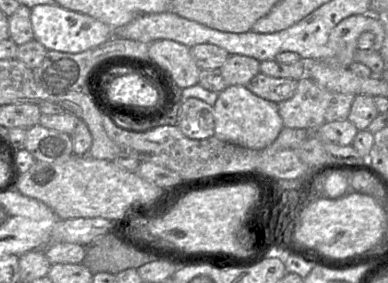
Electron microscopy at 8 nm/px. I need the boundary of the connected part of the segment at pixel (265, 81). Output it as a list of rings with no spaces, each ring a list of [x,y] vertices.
[[[259,72],[245,86],[258,97],[280,103],[293,97],[298,81],[290,78],[274,78]]]

